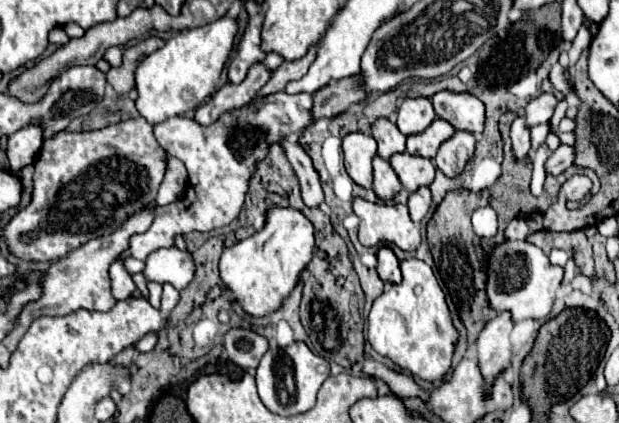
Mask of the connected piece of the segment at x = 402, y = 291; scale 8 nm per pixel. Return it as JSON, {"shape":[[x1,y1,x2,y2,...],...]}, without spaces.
{"shape":[[419,259,403,261,401,275,403,275,403,281,399,285,387,285,383,295,375,299,371,313,369,313,369,319,367,319,367,339,379,355,391,359,399,369,409,371,411,375,421,377,425,381,441,381,443,375,451,367,451,355,453,355,453,349,457,345,457,331,451,323,443,291,437,285,433,269]]}

